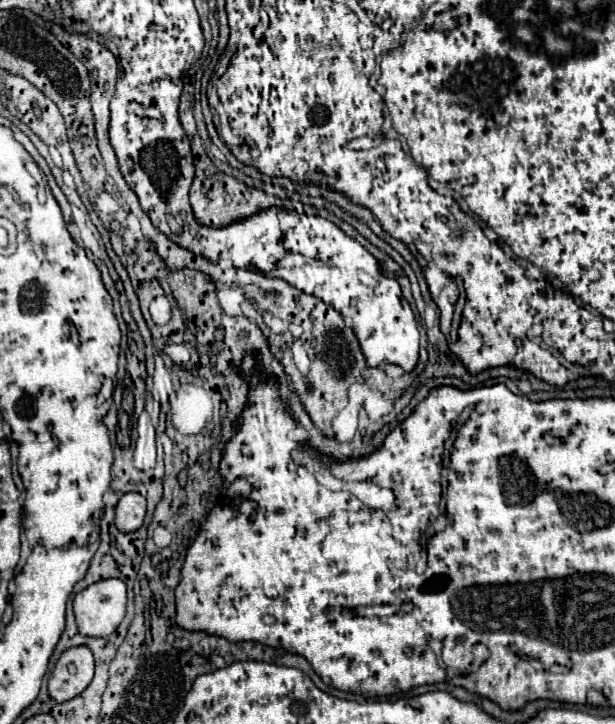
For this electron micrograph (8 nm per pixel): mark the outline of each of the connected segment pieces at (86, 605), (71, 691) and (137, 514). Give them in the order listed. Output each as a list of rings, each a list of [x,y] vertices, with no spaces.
[[[102,579],[74,597],[78,631],[88,637],[106,637],[116,631],[126,613],[126,583]]]
[[[86,645],[72,647],[62,653],[58,659],[50,683],[48,693],[56,703],[64,703],[80,695],[94,677],[94,655]]]
[[[126,493],[116,505],[116,527],[122,533],[132,533],[142,527],[146,515],[146,499],[140,493]]]

